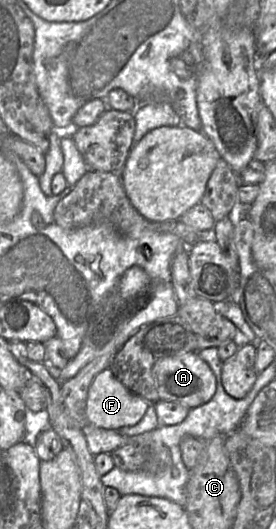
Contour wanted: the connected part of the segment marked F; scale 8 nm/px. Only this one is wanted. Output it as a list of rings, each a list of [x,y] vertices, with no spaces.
[[[106,368],[89,387],[86,414],[88,423],[96,427],[119,430],[138,423],[148,407],[147,400],[129,391]]]

